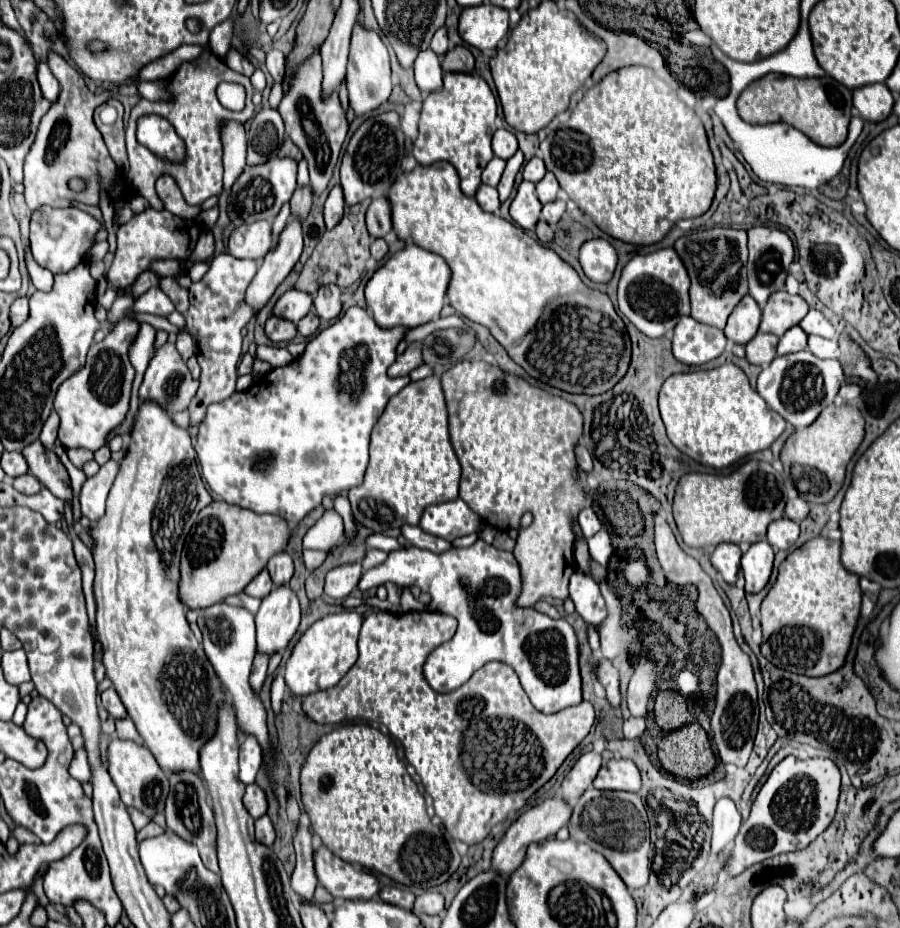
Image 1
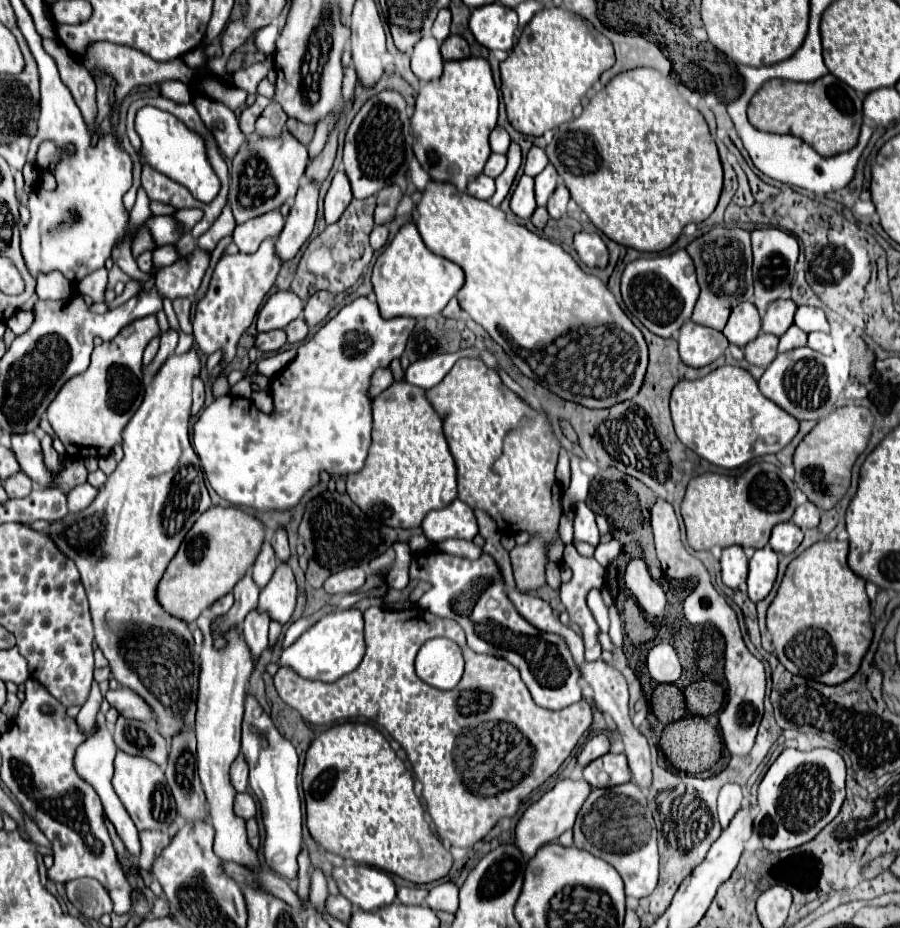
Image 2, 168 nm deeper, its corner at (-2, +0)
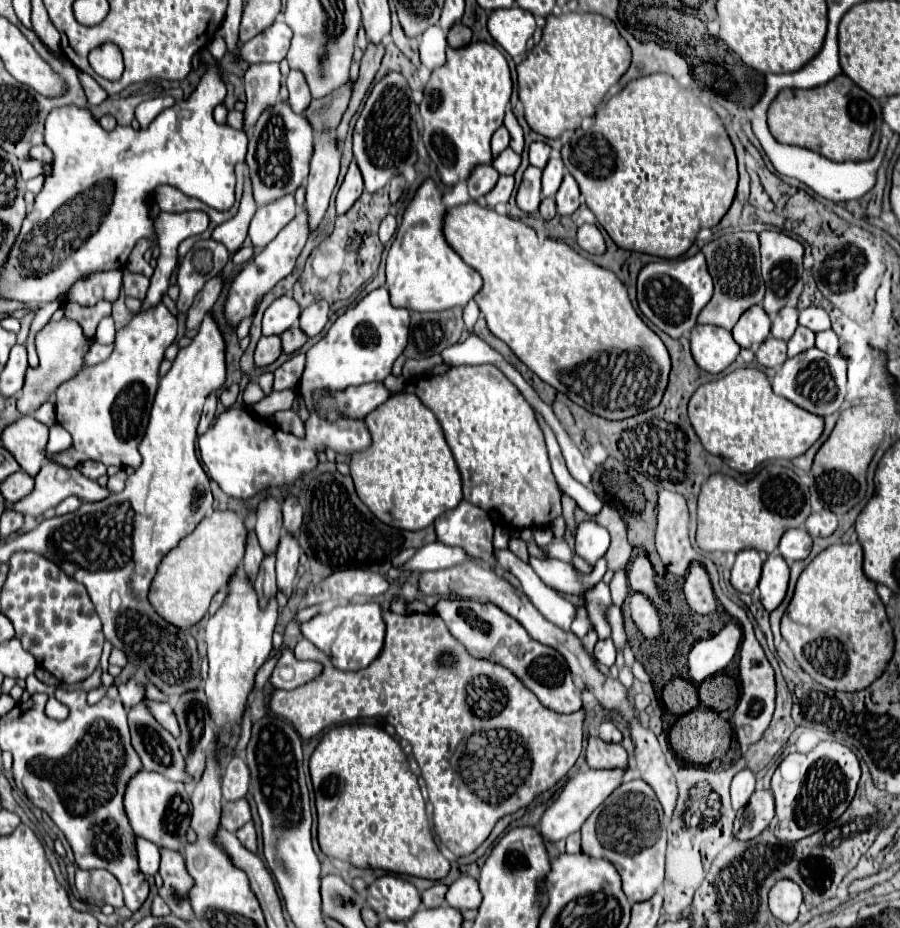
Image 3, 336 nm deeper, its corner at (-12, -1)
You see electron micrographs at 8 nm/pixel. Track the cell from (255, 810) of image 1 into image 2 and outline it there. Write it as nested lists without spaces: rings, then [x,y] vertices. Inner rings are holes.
[[[238,793],[234,797],[234,813],[238,813],[238,817],[242,819],[250,819],[256,815],[256,803],[248,793]]]

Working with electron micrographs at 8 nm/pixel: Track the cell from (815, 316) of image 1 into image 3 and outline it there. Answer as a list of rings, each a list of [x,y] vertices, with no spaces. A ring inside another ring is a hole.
[[[816,306],[802,310],[798,322],[800,322],[800,326],[810,328],[812,332],[824,332],[824,330],[828,330],[832,326],[828,312],[822,310],[822,308],[816,308]]]

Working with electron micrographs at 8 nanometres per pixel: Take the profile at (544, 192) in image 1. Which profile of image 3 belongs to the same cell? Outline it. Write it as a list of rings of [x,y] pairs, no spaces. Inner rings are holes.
[[[550,158],[548,166],[542,172],[542,196],[550,198],[558,192],[564,178],[564,164],[560,158]]]

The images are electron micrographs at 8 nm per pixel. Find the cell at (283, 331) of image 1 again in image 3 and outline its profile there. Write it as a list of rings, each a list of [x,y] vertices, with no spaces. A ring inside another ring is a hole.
[[[262,336],[256,346],[256,352],[254,352],[254,362],[256,362],[256,366],[262,368],[262,366],[272,364],[280,354],[282,354],[280,336]]]

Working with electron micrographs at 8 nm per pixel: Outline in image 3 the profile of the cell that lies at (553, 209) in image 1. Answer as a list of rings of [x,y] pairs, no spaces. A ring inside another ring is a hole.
[[[566,172],[564,174],[564,182],[556,194],[556,204],[558,204],[558,212],[562,216],[570,216],[578,210],[580,206],[580,190],[578,190],[578,184],[576,180]]]

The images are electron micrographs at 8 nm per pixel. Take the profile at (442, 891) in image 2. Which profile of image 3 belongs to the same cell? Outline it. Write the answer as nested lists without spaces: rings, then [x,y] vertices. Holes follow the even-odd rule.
[[[462,876],[450,884],[446,892],[446,904],[456,910],[476,910],[482,902],[478,882],[472,876]]]

